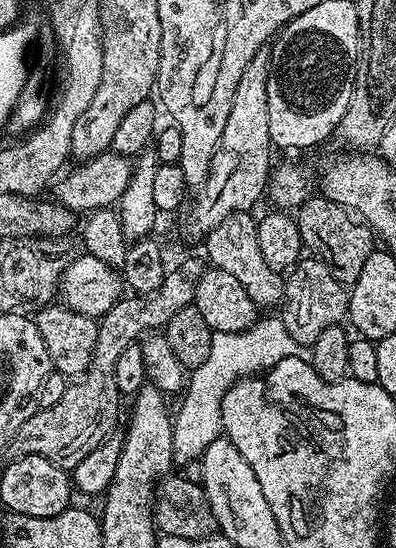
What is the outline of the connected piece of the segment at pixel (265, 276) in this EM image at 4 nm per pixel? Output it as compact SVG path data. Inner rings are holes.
M250 212L234 213L221 219L221 223L206 234L208 257L206 260L214 268L229 271L229 275L241 279L241 287L249 291L249 299L253 299L256 307L278 306L283 299L285 281L276 270L269 267L269 263L265 263L265 257L261 255L261 247L257 247L257 221L251 216Z

